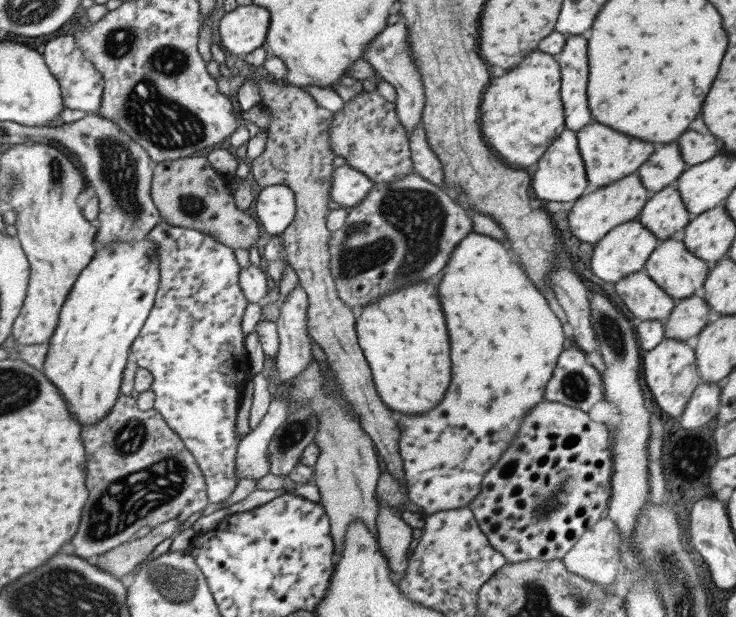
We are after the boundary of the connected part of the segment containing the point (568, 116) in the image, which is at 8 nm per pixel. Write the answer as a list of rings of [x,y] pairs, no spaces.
[[[569,36],[557,58],[561,68],[561,102],[565,114],[565,128],[577,132],[589,124],[591,113],[585,104],[587,82],[587,58],[585,40],[581,36]]]

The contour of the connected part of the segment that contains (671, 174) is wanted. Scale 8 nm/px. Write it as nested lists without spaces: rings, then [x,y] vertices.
[[[671,142],[655,150],[635,173],[649,195],[653,195],[668,185],[674,185],[673,180],[679,178],[683,168],[687,165],[679,156],[677,146]]]

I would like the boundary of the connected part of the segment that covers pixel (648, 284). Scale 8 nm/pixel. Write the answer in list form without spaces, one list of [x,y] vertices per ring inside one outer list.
[[[638,271],[615,282],[615,292],[637,320],[664,322],[676,300],[665,294],[652,278]]]

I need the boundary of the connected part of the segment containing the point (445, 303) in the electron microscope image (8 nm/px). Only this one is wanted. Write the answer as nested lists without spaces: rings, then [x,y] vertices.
[[[467,233],[456,245],[449,260],[443,268],[443,276],[437,284],[437,298],[445,316],[447,324],[447,336],[449,336],[449,356],[451,356],[451,384],[447,388],[444,397],[437,403],[437,406],[428,410],[425,414],[394,414],[396,416],[396,425],[400,430],[400,439],[398,440],[398,453],[401,457],[404,470],[404,482],[406,495],[408,499],[417,504],[423,511],[423,514],[430,515],[440,510],[451,510],[457,507],[465,507],[470,500],[477,494],[481,479],[484,474],[492,468],[493,463],[501,456],[506,446],[513,440],[520,427],[522,416],[526,410],[535,406],[543,400],[543,391],[548,378],[555,368],[556,360],[563,350],[563,332],[561,331],[561,322],[557,316],[549,309],[547,301],[539,291],[533,288],[533,282],[529,282],[528,276],[519,265],[519,262],[511,254],[510,249],[506,248],[500,241],[491,237]]]

